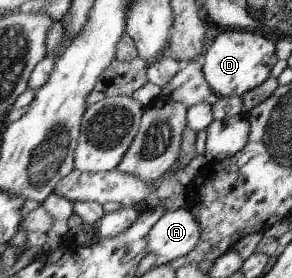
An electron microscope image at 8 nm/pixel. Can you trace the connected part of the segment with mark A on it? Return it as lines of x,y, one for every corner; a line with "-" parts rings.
188,206
175,211
167,211
150,227
146,235
147,253
153,254
160,262
182,258
192,252
200,238
197,222
188,212

